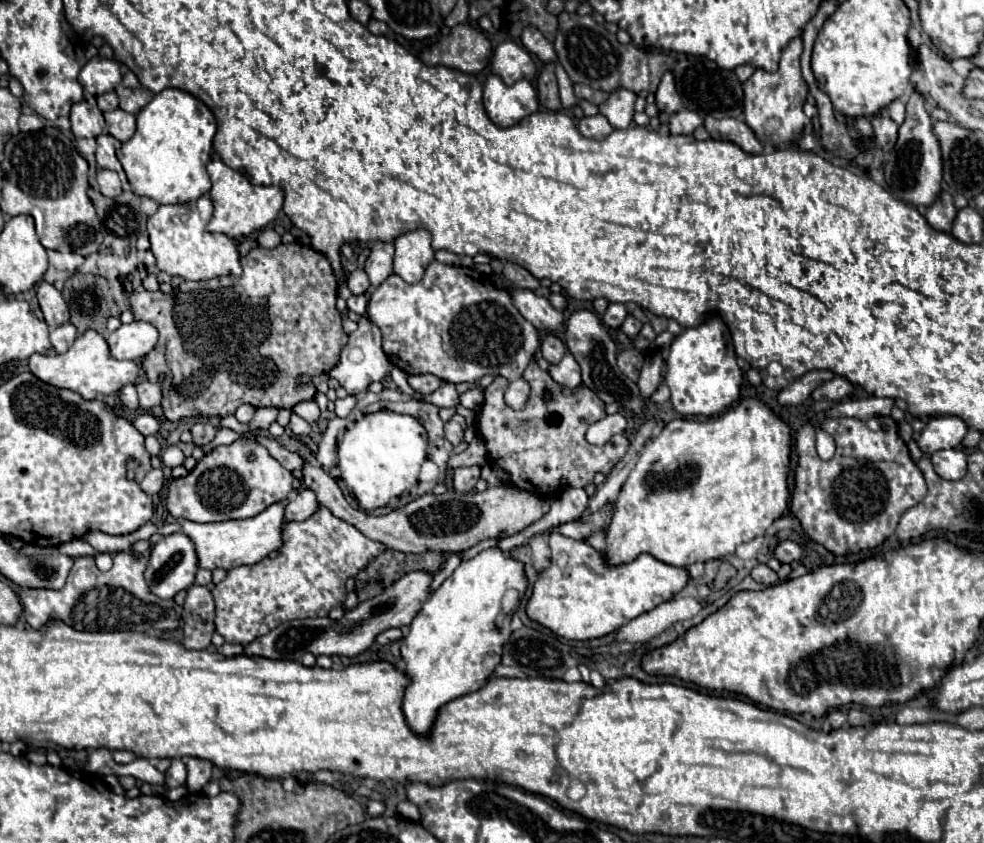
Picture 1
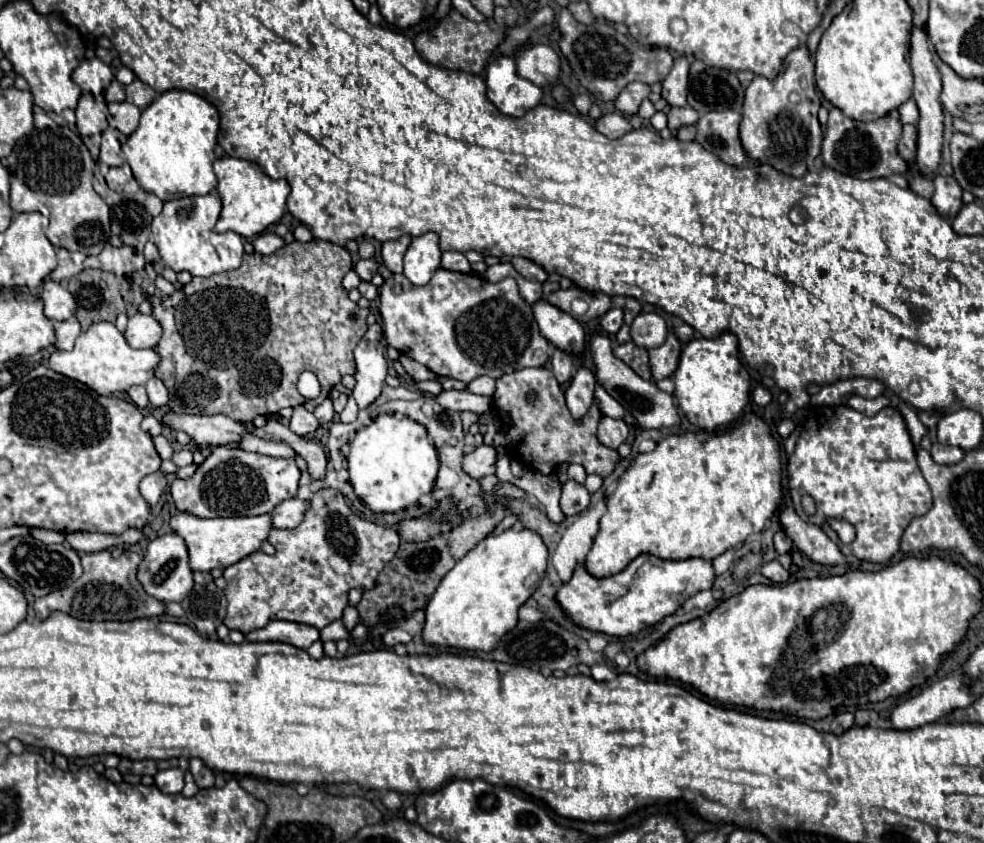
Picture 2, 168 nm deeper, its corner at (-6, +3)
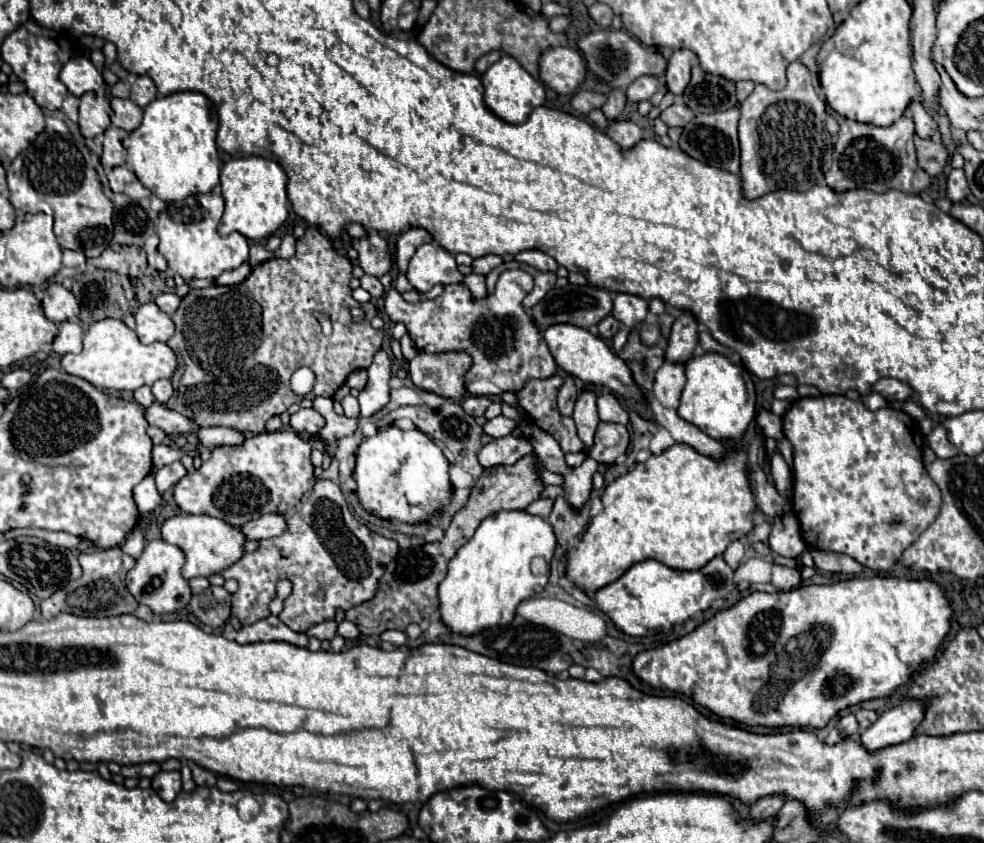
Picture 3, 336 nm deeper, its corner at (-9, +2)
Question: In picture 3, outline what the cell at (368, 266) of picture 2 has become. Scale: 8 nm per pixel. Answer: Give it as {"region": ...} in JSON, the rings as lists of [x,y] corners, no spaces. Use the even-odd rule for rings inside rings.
{"region":[[[369,231],[365,239],[353,239],[353,247],[359,251],[359,265],[367,275],[381,277],[391,269],[389,245],[377,231]]]}

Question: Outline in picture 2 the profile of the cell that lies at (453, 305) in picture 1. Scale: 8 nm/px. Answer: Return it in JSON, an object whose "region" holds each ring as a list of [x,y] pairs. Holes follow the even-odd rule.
{"region":[[[440,268],[426,286],[414,286],[404,274],[394,274],[380,286],[378,310],[384,320],[384,336],[388,346],[408,354],[438,376],[448,376],[468,384],[484,374],[500,378],[526,366],[544,366],[548,360],[548,340],[540,336],[538,324],[532,318],[532,306],[528,306],[518,294],[518,284],[514,278],[504,278],[492,284],[472,274]],[[392,282],[402,286],[400,294],[392,294]]]}

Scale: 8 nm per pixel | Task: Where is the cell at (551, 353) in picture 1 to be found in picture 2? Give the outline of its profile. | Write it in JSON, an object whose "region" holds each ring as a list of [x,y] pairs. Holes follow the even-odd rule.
{"region":[[[556,350],[554,356],[552,356],[552,360],[550,360],[550,364],[552,364],[552,372],[554,372],[558,384],[564,386],[564,384],[572,378],[572,370],[574,370],[572,358],[570,358],[566,352]]]}

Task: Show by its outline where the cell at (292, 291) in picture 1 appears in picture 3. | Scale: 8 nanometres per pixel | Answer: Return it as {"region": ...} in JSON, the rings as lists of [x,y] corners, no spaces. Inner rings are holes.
{"region":[[[309,227],[305,231],[305,235],[301,239],[297,239],[297,253],[291,257],[291,259],[271,259],[271,261],[265,261],[257,267],[253,267],[253,271],[249,273],[249,277],[239,283],[239,285],[229,285],[229,287],[221,287],[221,285],[211,285],[209,289],[193,289],[189,291],[183,299],[181,299],[181,305],[177,307],[177,311],[171,315],[173,323],[175,323],[175,335],[167,341],[167,345],[177,351],[185,363],[185,373],[181,377],[181,383],[179,383],[179,401],[177,401],[177,407],[175,411],[183,413],[185,417],[193,419],[197,425],[203,425],[203,427],[213,427],[213,425],[223,425],[223,427],[233,427],[233,429],[239,429],[243,433],[253,433],[253,435],[259,435],[265,431],[265,421],[273,415],[281,415],[283,411],[289,409],[291,403],[301,403],[301,395],[295,395],[291,391],[291,385],[289,385],[289,379],[291,379],[291,373],[295,373],[299,367],[309,367],[313,373],[315,373],[315,387],[305,395],[307,399],[315,399],[315,397],[333,397],[333,393],[347,381],[347,377],[357,371],[357,369],[367,369],[373,361],[373,355],[375,355],[375,349],[381,347],[381,341],[383,341],[383,329],[373,329],[371,327],[371,319],[375,317],[375,307],[371,303],[357,303],[353,297],[351,297],[351,289],[349,289],[349,281],[351,281],[351,261],[345,257],[345,255],[339,255],[337,249],[333,249],[331,241],[317,229],[317,227]],[[351,307],[363,307],[367,311],[367,317],[363,323],[353,323],[351,321],[351,329],[349,329],[349,309]],[[315,313],[325,313],[329,315],[331,323],[333,323],[333,333],[327,337],[323,335],[321,331],[321,323],[319,319],[315,317]]]}

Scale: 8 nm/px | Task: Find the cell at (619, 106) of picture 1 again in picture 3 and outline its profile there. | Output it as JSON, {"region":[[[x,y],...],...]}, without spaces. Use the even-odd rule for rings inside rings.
{"region":[[[643,75],[643,77],[635,79],[635,81],[629,85],[629,89],[627,89],[627,99],[633,101],[633,103],[651,99],[651,95],[657,91],[657,85],[659,85],[659,79],[657,79],[657,77]]]}

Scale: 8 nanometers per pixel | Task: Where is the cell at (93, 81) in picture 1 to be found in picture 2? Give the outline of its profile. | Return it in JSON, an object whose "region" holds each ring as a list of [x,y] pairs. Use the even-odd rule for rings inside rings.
{"region":[[[90,58],[72,72],[72,80],[82,88],[82,92],[92,92],[96,96],[108,88],[108,84],[114,80],[114,72],[102,60]]]}

